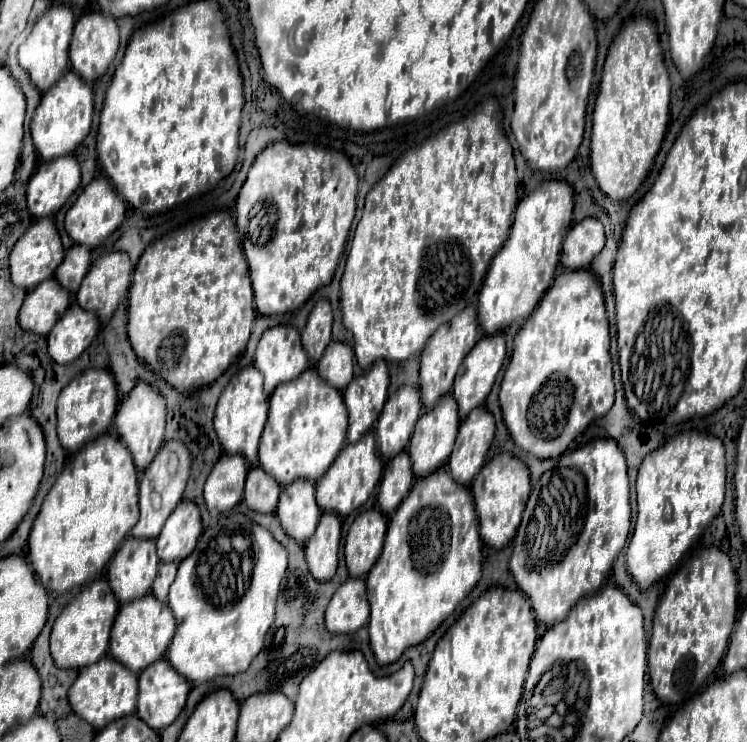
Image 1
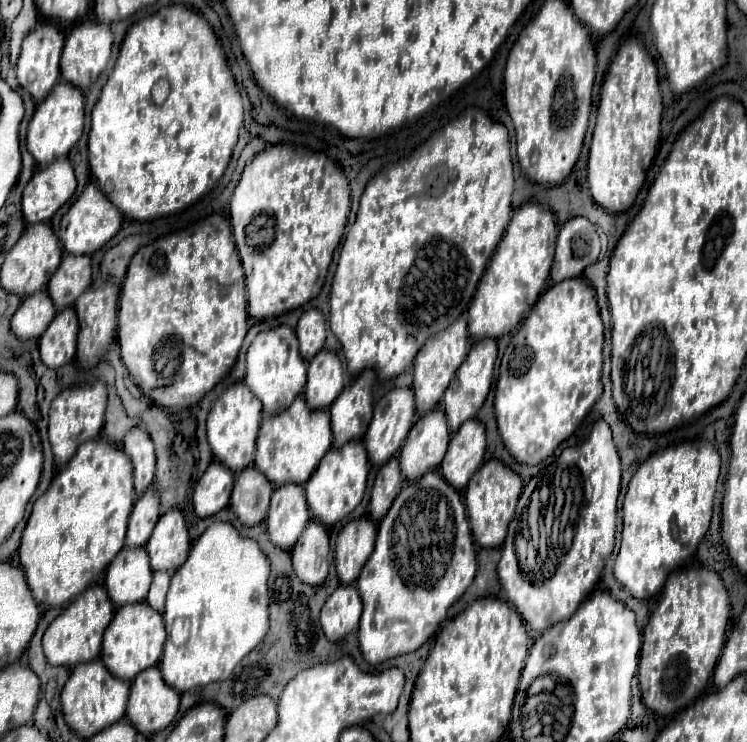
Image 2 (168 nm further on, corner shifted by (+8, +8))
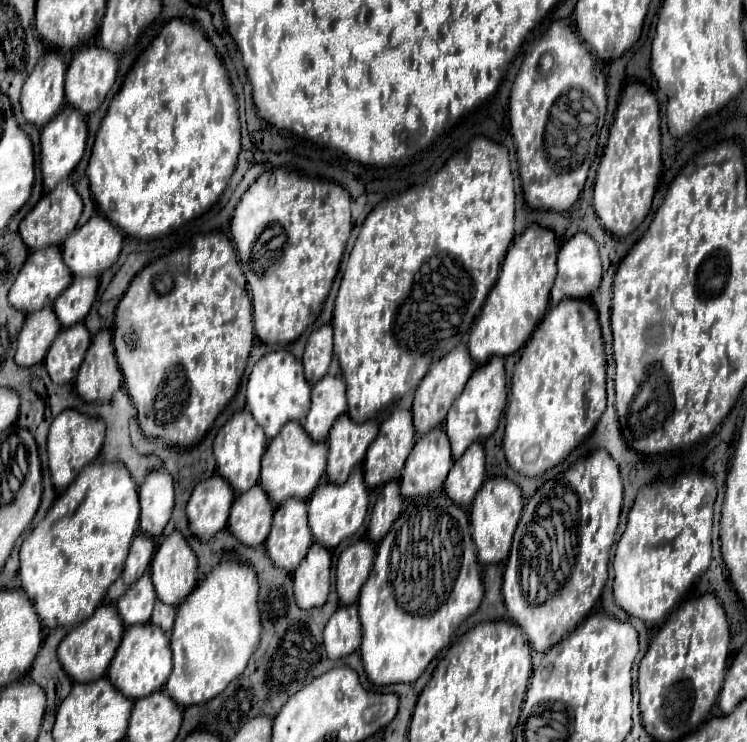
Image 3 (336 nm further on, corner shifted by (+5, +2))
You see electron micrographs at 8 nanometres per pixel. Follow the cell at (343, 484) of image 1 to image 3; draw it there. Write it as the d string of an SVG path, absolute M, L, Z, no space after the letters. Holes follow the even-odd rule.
M360 466L352 470L344 484L320 484L308 500L308 524L312 528L314 540L326 548L336 548L342 540L352 536L364 522L368 510L368 488L364 482L364 472Z

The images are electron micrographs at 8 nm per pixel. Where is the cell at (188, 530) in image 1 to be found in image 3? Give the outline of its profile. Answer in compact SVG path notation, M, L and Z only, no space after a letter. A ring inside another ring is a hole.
M174 530L156 548L150 566L158 598L162 602L178 606L198 582L196 568L196 554L188 546L186 538L178 530Z

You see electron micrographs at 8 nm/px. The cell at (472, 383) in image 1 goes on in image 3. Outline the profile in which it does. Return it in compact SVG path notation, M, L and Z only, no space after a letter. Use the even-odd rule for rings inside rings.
M490 358L482 366L478 366L472 374L472 378L466 382L462 394L452 404L452 410L446 416L446 432L452 442L452 456L460 458L464 450L478 440L488 438L500 420L500 414L506 406L506 382L504 382L504 360L502 358Z

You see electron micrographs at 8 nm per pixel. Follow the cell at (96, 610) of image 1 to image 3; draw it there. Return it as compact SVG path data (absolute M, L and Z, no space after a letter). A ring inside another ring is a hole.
M104 602L94 610L94 614L88 620L84 620L64 636L64 640L58 644L56 650L58 662L74 682L92 682L106 674L106 668L116 652L116 646L120 644L122 632L124 632L124 622L116 606Z

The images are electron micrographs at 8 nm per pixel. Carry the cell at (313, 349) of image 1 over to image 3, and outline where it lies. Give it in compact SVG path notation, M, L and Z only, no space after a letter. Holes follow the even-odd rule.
M322 324L318 330L310 334L302 356L304 372L310 384L318 382L328 372L330 360L332 360L332 326Z

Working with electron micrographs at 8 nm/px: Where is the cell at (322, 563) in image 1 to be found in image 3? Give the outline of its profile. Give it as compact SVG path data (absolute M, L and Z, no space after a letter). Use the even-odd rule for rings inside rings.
M312 544L306 558L294 570L294 594L300 608L322 606L330 592L330 552L320 544Z

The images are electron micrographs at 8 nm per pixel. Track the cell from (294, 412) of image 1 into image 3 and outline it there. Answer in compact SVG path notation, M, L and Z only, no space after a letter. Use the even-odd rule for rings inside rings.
M288 422L280 430L276 438L270 440L266 454L262 458L262 470L260 470L260 486L264 486L264 492L268 498L272 498L274 504L284 502L284 498L308 498L312 490L320 484L328 464L328 444L326 442L314 442L300 422Z

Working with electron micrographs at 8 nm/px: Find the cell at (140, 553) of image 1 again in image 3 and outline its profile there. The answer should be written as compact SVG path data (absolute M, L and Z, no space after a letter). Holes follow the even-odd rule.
M144 572L140 580L130 584L126 592L118 598L116 608L120 610L120 616L124 618L126 626L146 624L150 622L154 602L156 602L156 590L152 586L150 572Z

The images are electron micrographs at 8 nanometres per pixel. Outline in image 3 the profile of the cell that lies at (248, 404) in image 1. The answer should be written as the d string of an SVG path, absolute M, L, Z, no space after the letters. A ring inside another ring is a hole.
M242 408L240 412L236 412L218 432L214 438L214 456L216 456L216 464L218 464L218 472L222 478L226 478L230 482L230 486L240 494L244 490L250 490L260 476L260 458L266 450L266 434L264 430L258 426L258 422L254 420L250 408Z

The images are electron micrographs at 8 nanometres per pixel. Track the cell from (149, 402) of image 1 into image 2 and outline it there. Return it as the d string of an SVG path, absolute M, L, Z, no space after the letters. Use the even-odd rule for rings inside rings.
M135 426L125 436L125 452L133 462L133 476L135 476L135 492L141 496L155 480L155 448L145 432L143 426Z

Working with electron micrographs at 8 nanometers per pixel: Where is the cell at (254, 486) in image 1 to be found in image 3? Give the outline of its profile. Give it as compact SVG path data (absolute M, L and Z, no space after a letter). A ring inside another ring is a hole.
M260 484L240 494L230 510L228 530L246 546L260 546L270 530L274 504Z

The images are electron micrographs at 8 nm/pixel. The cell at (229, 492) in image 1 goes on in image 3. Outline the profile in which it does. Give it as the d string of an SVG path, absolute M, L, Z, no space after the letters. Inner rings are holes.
M218 474L200 482L194 488L186 508L190 530L198 538L208 540L218 530L226 528L232 502L234 502L232 486L228 486L228 482L224 482L224 478L220 478Z

